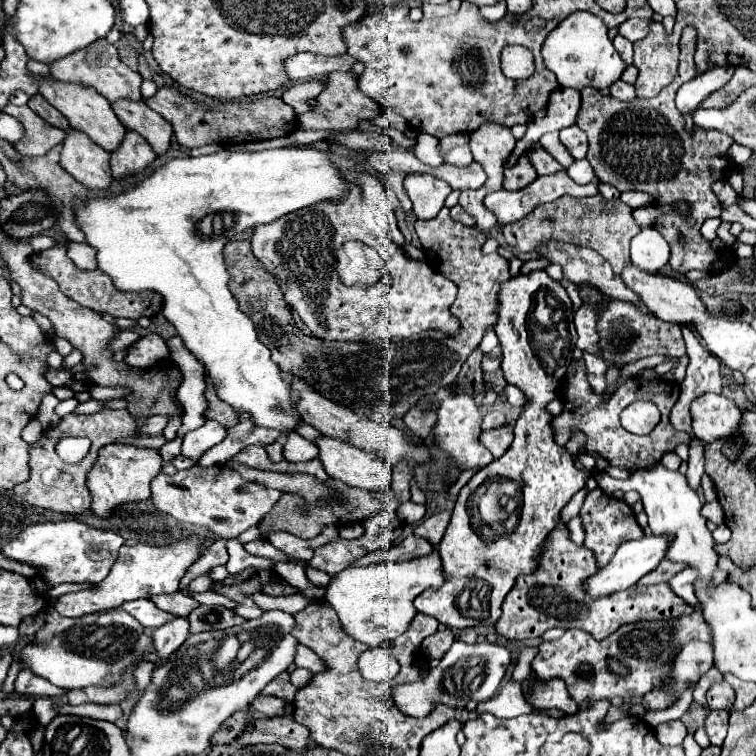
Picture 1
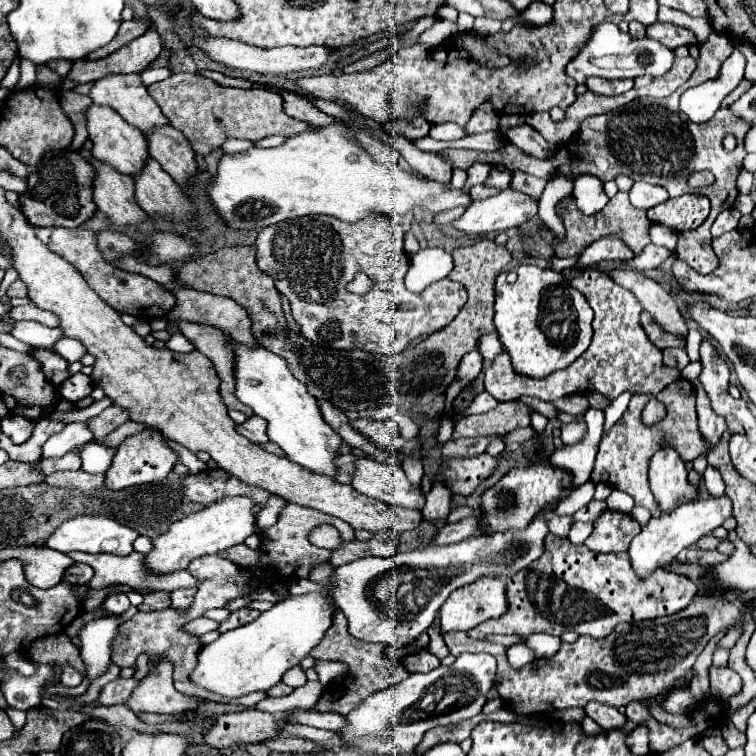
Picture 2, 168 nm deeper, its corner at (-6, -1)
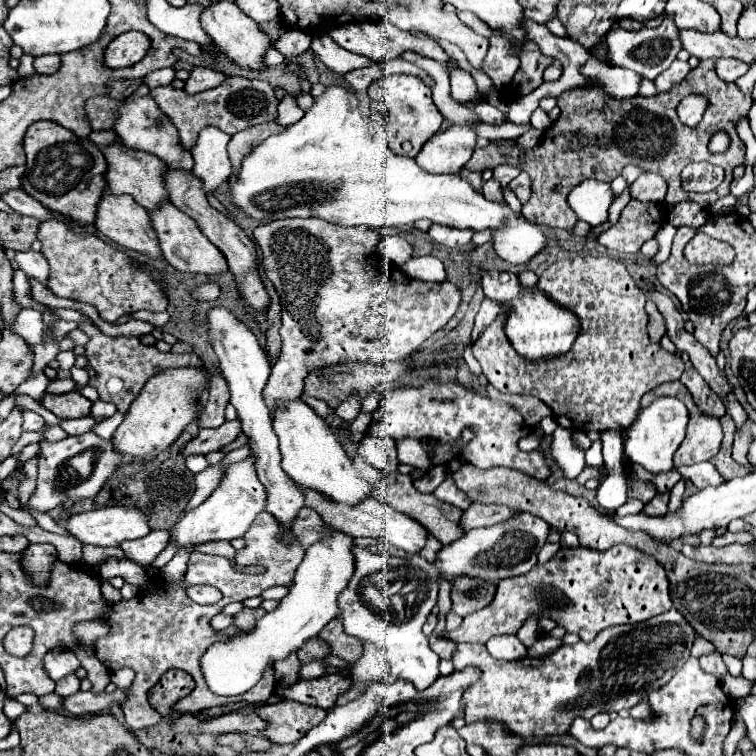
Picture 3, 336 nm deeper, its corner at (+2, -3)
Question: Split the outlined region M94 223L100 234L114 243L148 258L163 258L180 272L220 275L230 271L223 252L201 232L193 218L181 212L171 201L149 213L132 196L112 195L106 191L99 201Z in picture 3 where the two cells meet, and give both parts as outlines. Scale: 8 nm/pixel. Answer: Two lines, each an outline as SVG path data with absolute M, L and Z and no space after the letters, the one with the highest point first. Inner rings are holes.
M108 191L104 192L97 207L95 217L95 227L101 235L123 248L128 248L135 252L145 254L148 258L162 259L162 250L158 244L157 233L154 232L150 213L133 200L132 196L112 195Z
M171 201L152 211L150 217L154 232L158 236L162 257L173 268L177 268L180 272L206 275L220 275L230 271L223 252L201 232L193 218L181 212Z

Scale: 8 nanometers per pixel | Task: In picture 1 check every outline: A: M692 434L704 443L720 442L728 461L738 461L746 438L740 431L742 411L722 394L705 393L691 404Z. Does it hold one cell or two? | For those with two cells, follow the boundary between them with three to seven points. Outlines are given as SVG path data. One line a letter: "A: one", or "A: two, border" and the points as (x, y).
A: one

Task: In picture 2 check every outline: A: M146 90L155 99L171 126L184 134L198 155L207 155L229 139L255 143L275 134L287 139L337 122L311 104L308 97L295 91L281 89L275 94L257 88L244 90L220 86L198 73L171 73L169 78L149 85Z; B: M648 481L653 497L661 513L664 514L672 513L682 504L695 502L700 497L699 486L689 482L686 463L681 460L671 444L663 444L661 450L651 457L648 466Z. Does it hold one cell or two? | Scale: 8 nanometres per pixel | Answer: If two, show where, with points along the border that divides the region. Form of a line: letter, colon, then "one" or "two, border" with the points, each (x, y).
A: two, border (279, 92), (282, 97), (282, 107), (289, 115), (297, 119), (303, 119), (316, 128)
B: one

